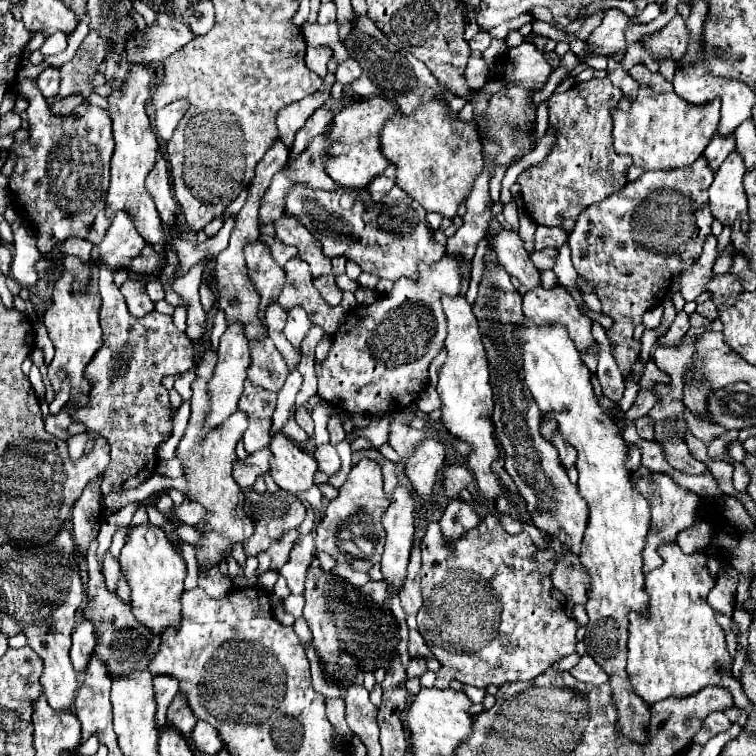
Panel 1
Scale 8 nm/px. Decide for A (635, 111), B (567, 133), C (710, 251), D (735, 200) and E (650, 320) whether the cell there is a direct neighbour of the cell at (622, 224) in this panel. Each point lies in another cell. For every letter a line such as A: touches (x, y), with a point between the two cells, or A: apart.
A: touches (673, 167)
B: touches (594, 203)
C: touches (698, 257)
D: touches (708, 196)
E: touches (647, 310)

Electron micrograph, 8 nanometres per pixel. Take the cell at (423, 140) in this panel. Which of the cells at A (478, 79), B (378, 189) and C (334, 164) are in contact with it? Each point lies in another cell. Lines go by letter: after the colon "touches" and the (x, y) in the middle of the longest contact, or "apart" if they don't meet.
A: apart
B: touches (395, 171)
C: touches (380, 138)

